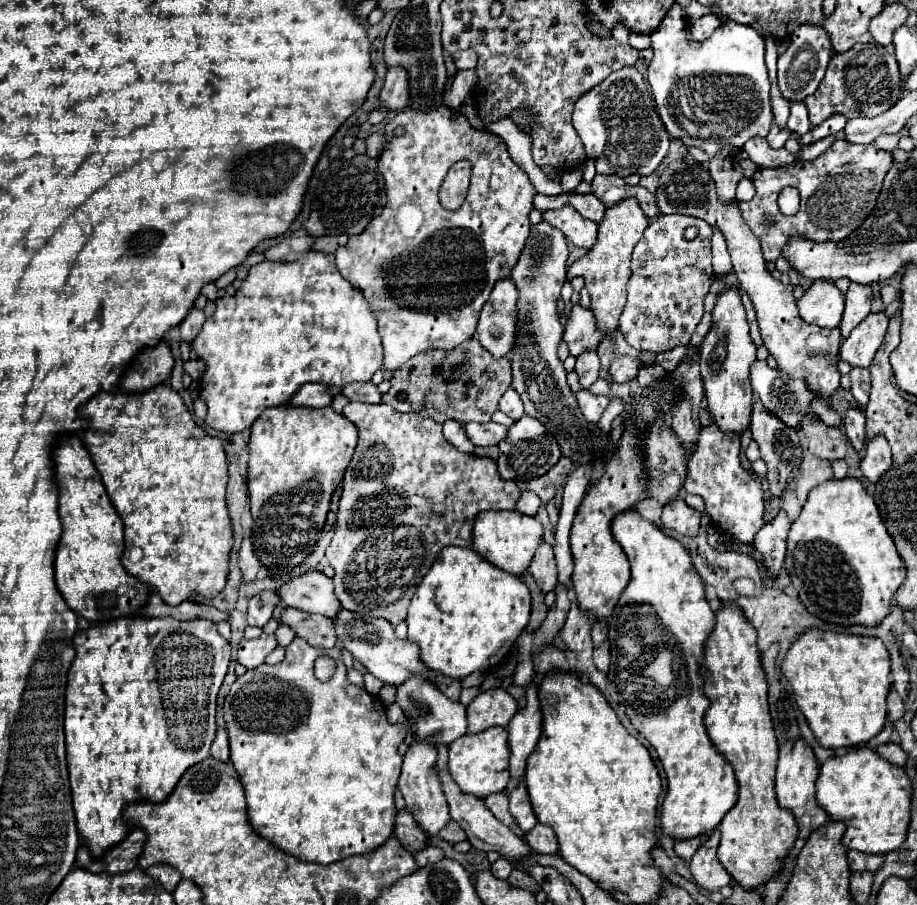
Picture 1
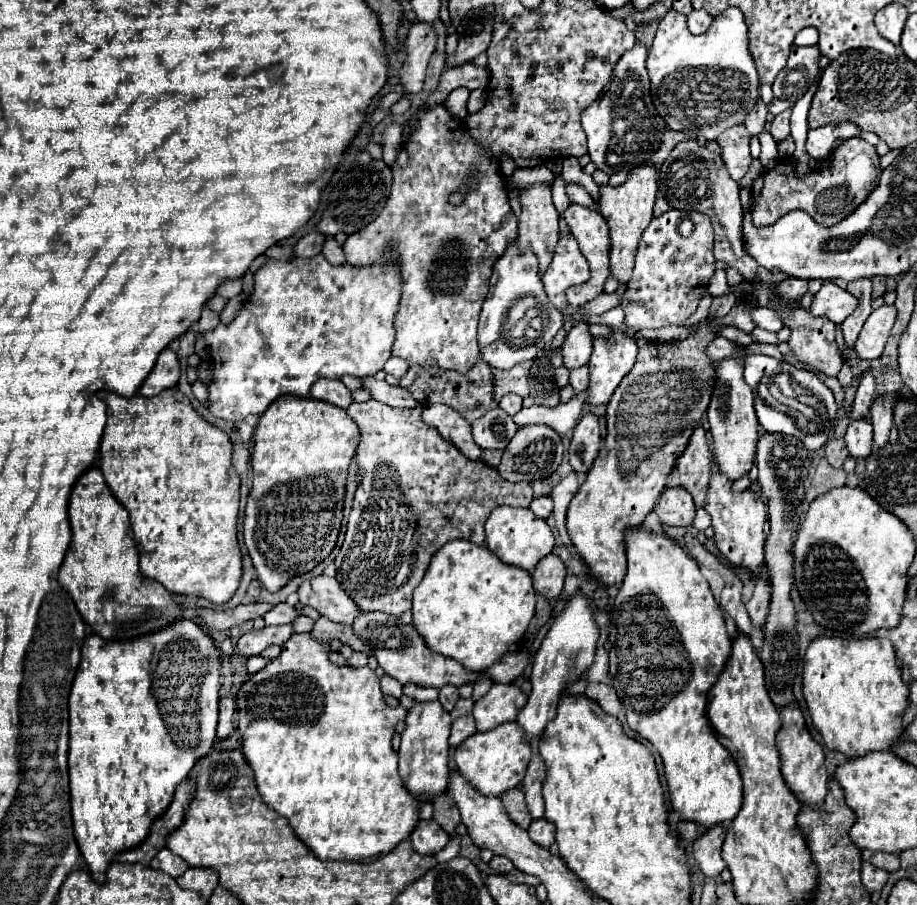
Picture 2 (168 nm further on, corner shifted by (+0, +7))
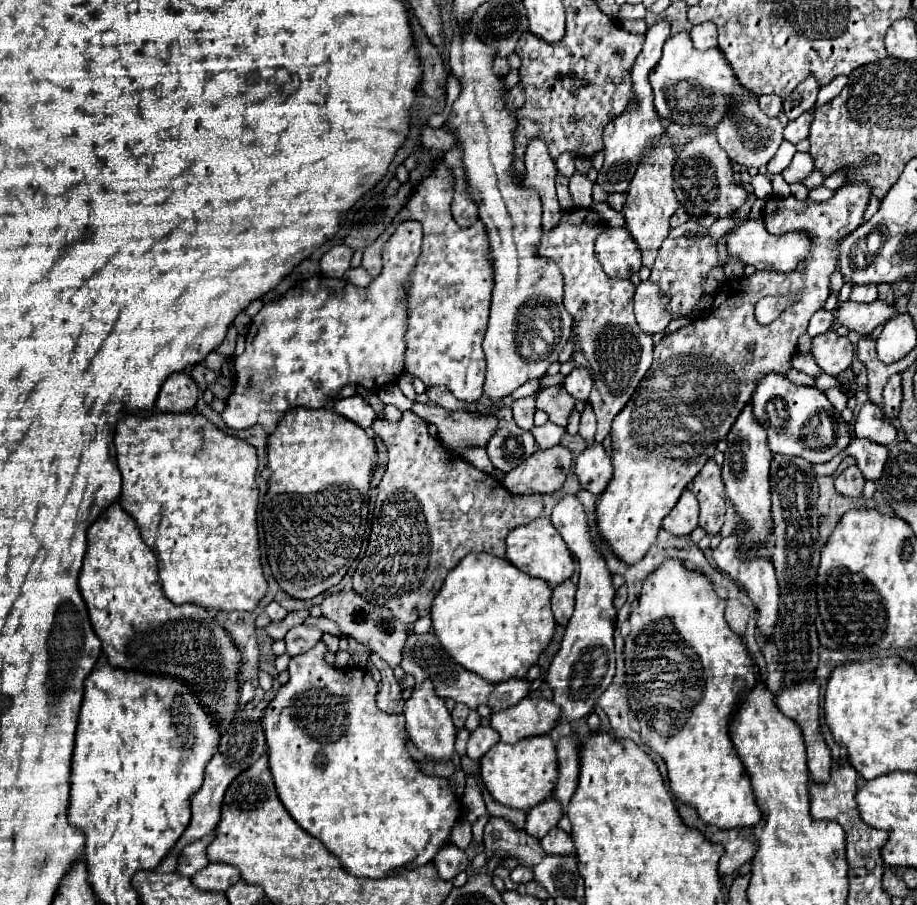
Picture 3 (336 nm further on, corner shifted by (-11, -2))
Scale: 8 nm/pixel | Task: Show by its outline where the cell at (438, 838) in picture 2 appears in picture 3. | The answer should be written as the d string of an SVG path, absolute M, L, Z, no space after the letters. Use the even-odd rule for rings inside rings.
M445 845L439 853L437 853L437 859L433 861L433 865L437 867L441 879L447 879L451 881L457 873L465 871L467 865L469 865L469 859L465 855L465 851L457 849L455 845Z

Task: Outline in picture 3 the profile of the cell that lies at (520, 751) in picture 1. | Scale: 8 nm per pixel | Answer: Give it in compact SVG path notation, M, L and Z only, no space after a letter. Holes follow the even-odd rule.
M565 495L555 505L551 523L567 543L573 557L579 561L579 585L577 585L575 613L565 629L561 649L549 667L547 683L555 693L553 701L563 709L561 721L577 721L591 713L597 699L609 687L615 675L615 649L613 649L613 631L617 619L617 609L613 607L615 587L611 583L611 573L605 565L603 553L591 541L585 507L575 495Z

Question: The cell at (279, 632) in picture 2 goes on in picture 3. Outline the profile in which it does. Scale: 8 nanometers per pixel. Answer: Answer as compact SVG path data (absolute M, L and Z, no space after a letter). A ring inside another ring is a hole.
M297 625L293 627L287 637L285 637L285 643L287 643L287 653L291 657L295 655L301 655L305 651L309 651L311 647L315 647L323 637L323 631L319 631L317 627L307 627L307 625Z

